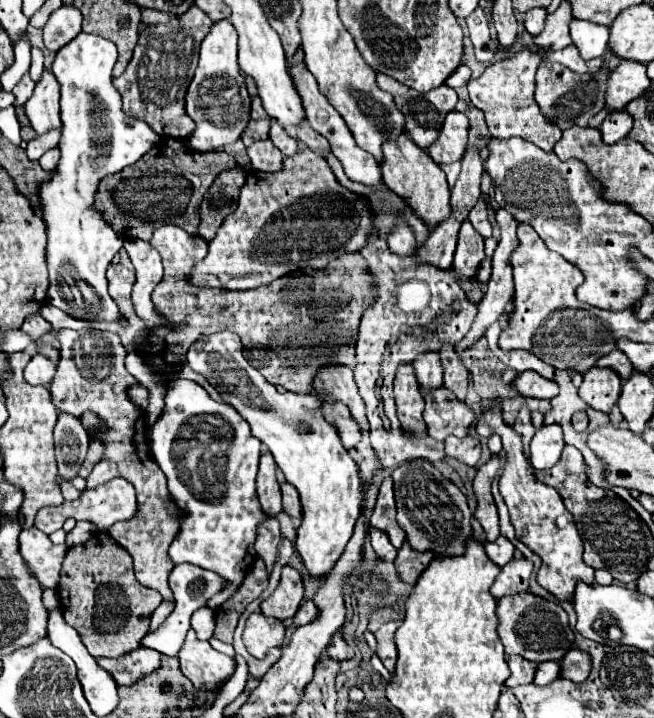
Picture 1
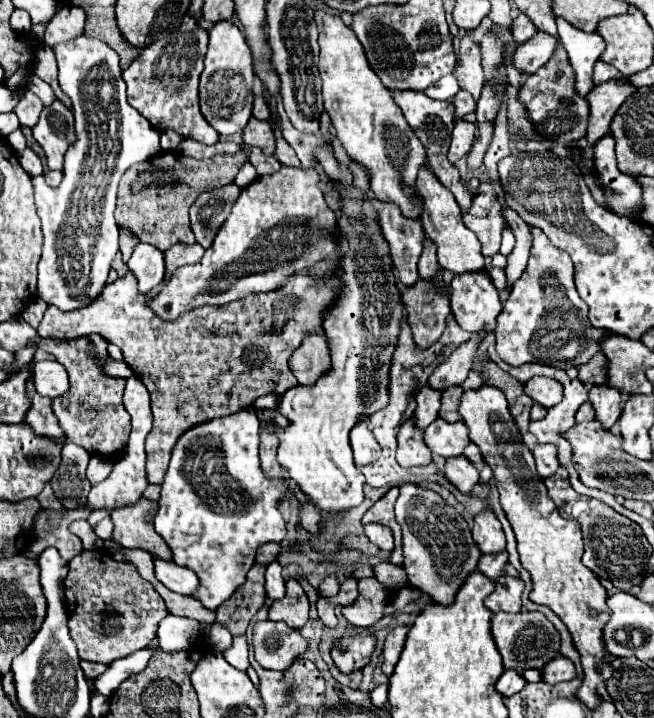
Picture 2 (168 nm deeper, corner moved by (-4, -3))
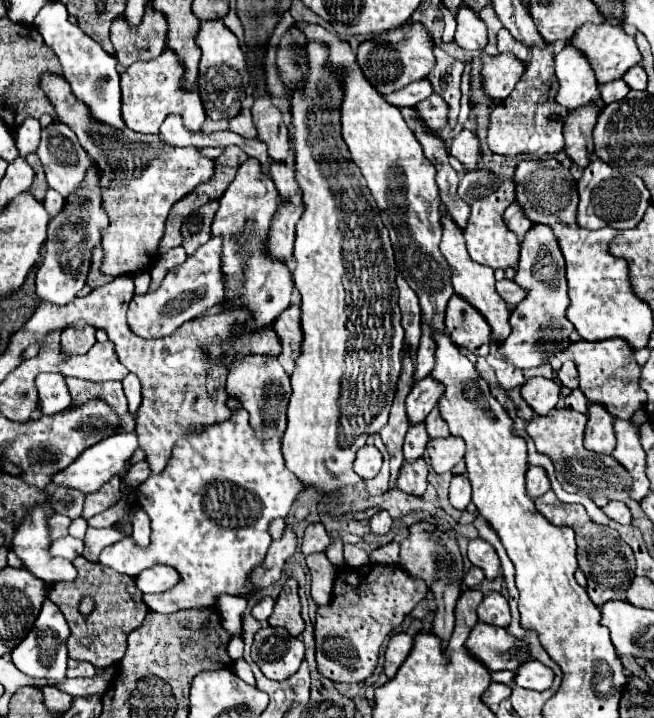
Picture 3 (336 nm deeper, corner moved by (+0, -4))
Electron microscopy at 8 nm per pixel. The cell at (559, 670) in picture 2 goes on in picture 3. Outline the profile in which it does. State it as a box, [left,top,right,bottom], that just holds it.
[515,660,555,690]

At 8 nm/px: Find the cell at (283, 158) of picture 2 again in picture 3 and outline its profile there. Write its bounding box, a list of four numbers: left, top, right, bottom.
[269,162,297,198]

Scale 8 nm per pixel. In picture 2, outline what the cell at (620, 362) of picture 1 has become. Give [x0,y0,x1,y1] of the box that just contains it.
[579,353,607,385]

